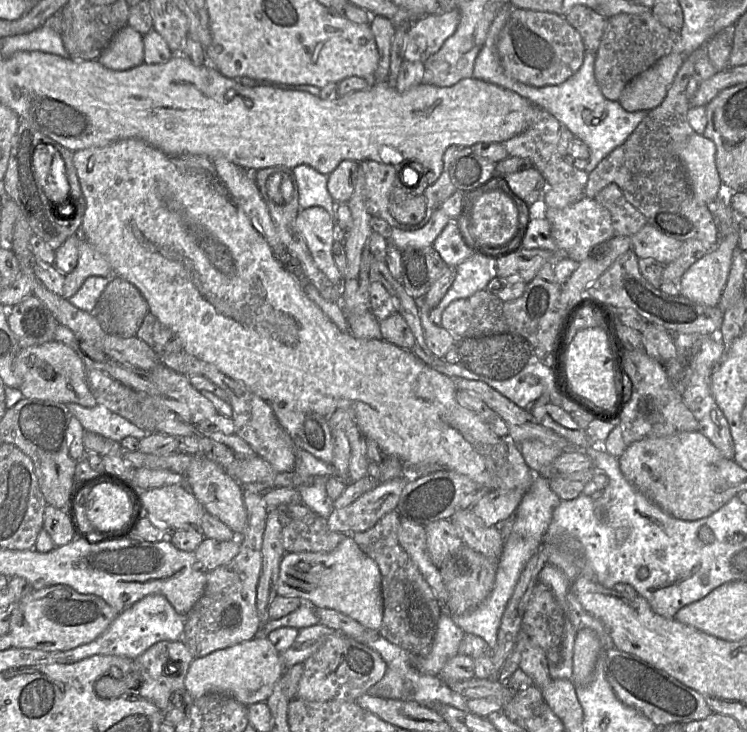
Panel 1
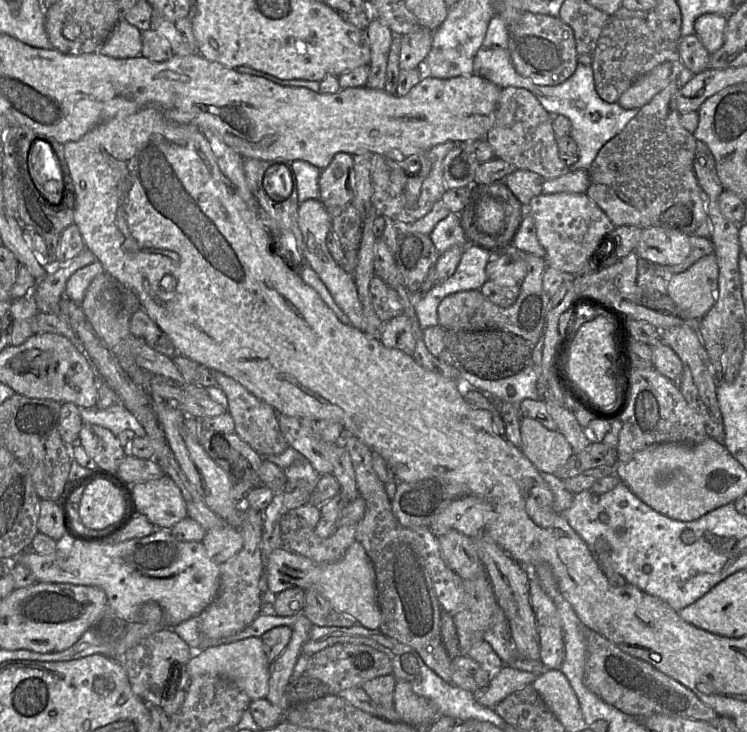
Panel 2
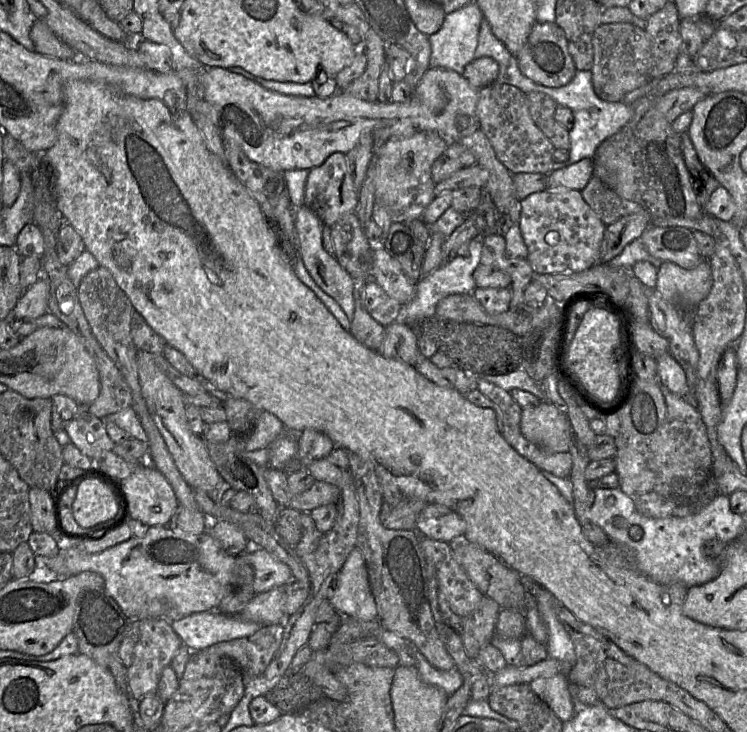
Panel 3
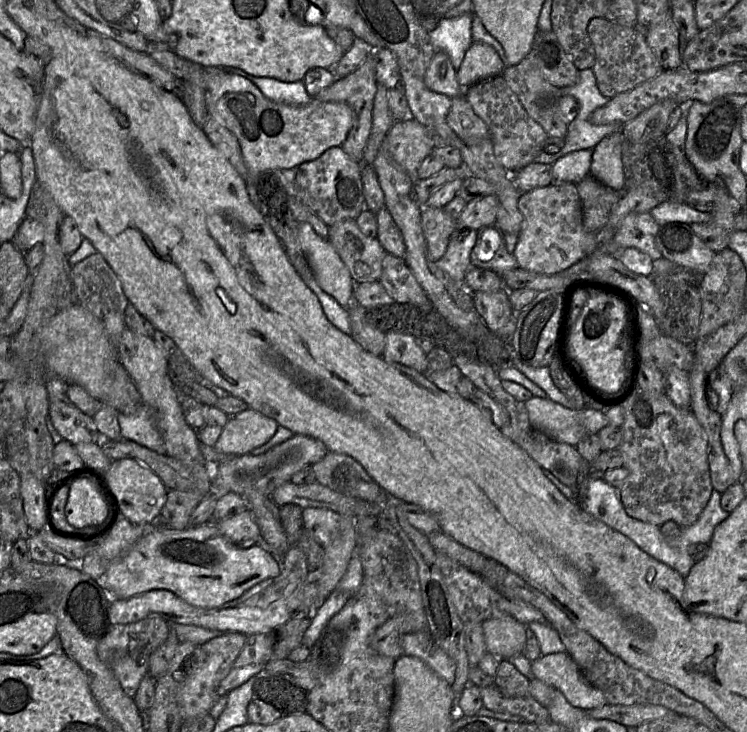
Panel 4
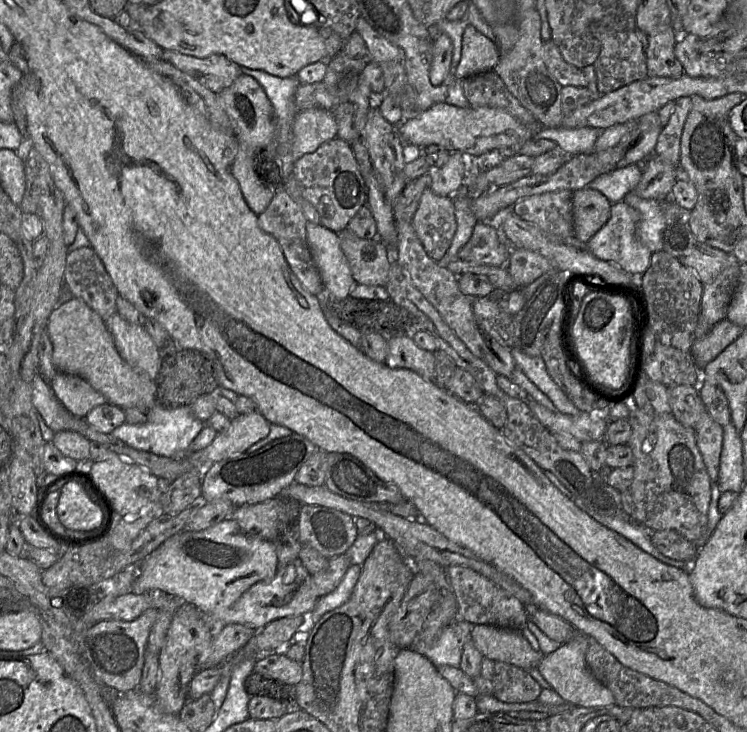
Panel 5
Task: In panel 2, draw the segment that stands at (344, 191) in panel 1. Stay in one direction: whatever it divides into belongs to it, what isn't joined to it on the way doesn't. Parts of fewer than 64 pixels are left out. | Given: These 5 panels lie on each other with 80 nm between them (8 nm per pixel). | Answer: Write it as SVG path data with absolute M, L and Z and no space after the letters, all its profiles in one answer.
M336 154L319 177L319 201L333 216L352 204L355 195L353 156Z

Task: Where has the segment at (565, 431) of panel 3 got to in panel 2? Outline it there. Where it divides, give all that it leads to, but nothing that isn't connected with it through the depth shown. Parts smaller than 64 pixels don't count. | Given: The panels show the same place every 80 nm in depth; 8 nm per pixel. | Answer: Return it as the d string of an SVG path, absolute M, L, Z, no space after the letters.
M522 417L520 432L521 450L540 472L563 472L563 467L573 456L565 436L529 417Z

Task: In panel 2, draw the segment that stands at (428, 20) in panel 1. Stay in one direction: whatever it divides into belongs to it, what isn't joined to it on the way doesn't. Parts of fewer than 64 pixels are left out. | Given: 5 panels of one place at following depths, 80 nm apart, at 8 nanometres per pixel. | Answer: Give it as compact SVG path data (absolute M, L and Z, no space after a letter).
M421 27L419 30L401 37L400 70L418 68L420 64L423 64L431 50L433 32Z

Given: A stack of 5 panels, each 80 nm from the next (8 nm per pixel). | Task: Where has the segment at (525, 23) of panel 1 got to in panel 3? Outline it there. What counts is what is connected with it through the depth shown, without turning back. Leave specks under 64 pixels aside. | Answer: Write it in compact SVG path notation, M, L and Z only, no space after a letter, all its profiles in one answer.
M537 22L533 25L526 44L516 56L522 73L543 86L558 88L568 84L576 74L574 61L568 51L565 32L555 22Z

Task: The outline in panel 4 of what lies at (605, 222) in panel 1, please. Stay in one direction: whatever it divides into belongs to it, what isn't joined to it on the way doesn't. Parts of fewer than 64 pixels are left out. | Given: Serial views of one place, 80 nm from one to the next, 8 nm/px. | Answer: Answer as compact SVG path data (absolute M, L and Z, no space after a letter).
M553 182L521 193L518 208L523 215L523 223L513 256L520 269L553 275L587 258L599 246L596 233L588 232L583 226L576 184Z

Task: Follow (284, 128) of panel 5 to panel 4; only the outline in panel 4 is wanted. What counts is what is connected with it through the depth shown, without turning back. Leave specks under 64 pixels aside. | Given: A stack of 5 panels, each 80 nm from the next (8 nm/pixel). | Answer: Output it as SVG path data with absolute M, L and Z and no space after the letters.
M236 67L218 68L248 78L260 89L266 98L273 102L302 106L312 100L312 97L306 91L303 81L282 82L274 78L257 77Z

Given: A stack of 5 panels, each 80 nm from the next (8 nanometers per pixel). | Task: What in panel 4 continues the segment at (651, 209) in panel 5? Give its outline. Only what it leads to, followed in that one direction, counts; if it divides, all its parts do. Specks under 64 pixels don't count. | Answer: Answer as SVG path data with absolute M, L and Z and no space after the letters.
M650 212L630 213L621 221L613 240L602 244L602 249L617 258L619 251L636 248L649 255L653 261L661 259L662 254L656 245L661 228Z

